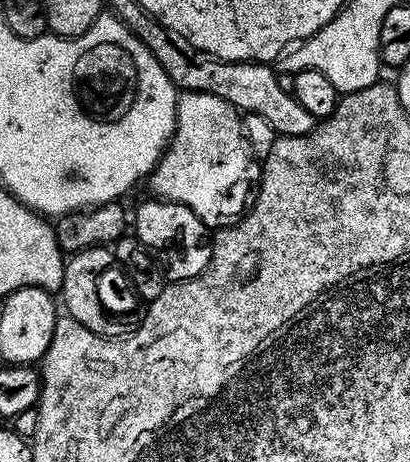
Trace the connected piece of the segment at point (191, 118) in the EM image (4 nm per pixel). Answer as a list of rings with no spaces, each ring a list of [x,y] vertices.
[[[181,91],[176,97],[176,129],[168,142],[167,148],[164,150],[164,155],[160,157],[160,161],[156,163],[156,169],[150,174],[150,181],[152,180],[153,197],[159,198],[161,201],[169,204],[181,204],[190,210],[194,210],[194,214],[198,214],[200,219],[205,222],[213,222],[220,216],[220,203],[228,196],[228,191],[239,182],[240,176],[236,173],[236,167],[239,164],[244,164],[248,160],[248,144],[244,141],[244,128],[240,125],[242,119],[241,113],[230,102],[226,102],[222,98],[218,98],[214,94],[206,94],[205,92],[185,92]]]

